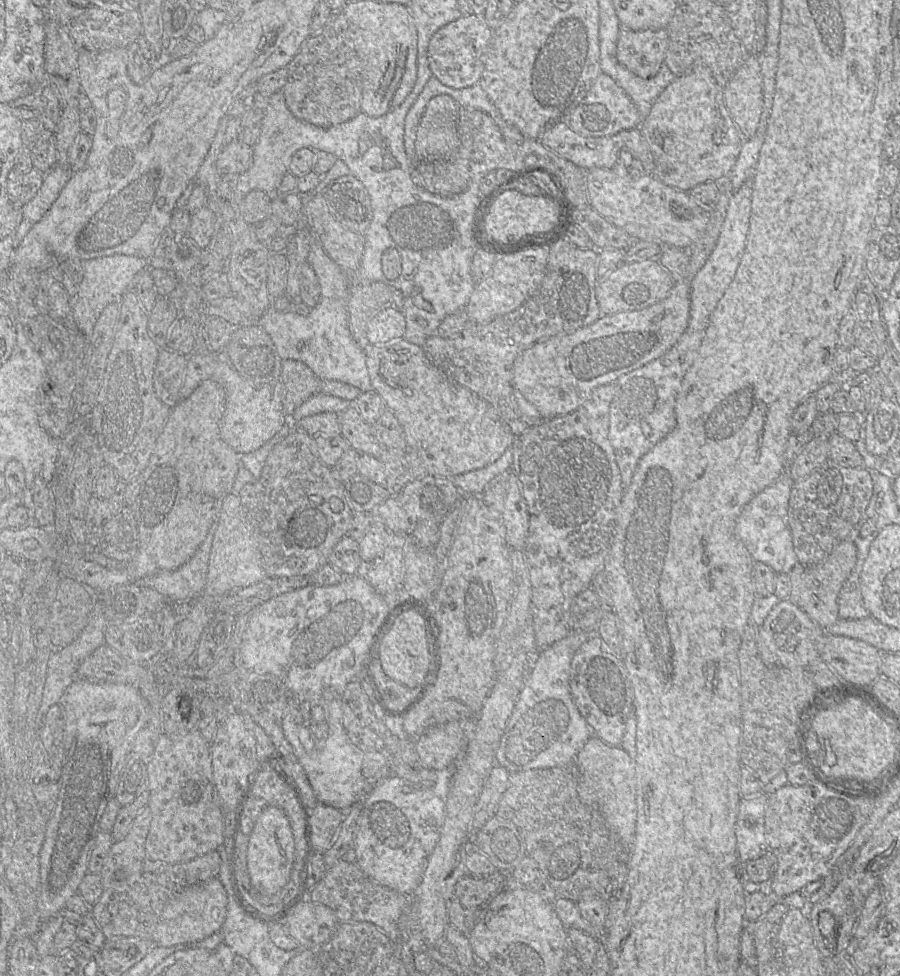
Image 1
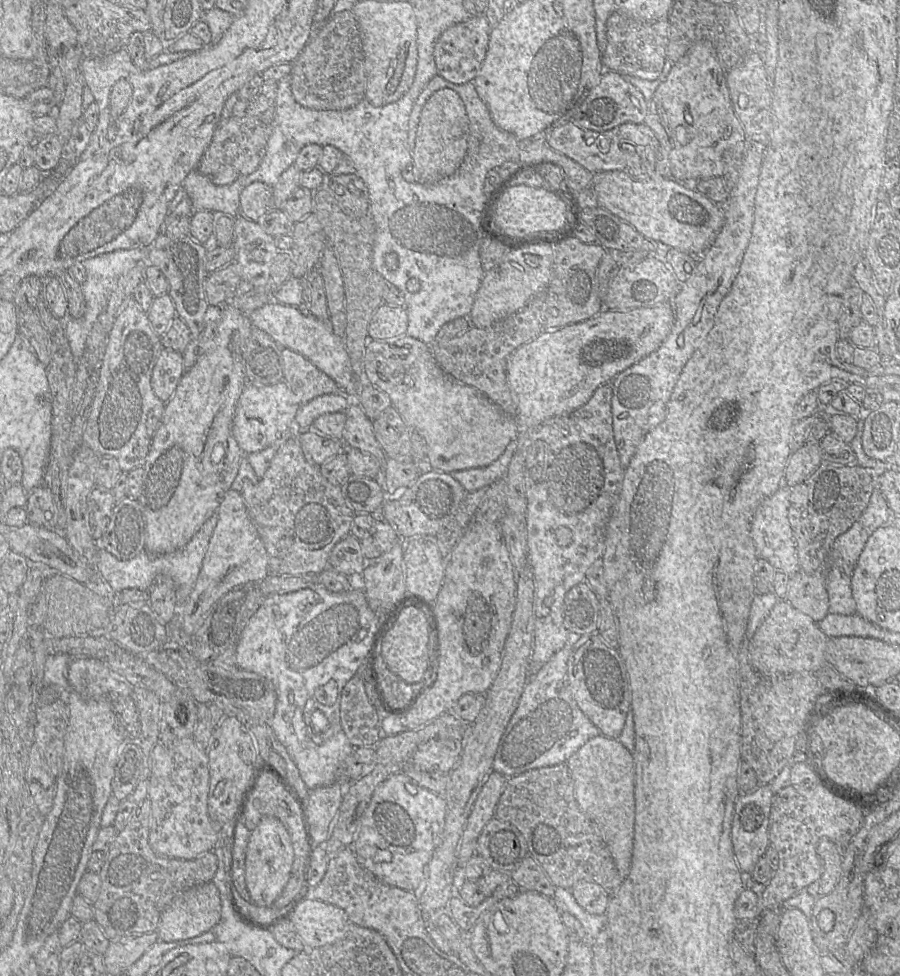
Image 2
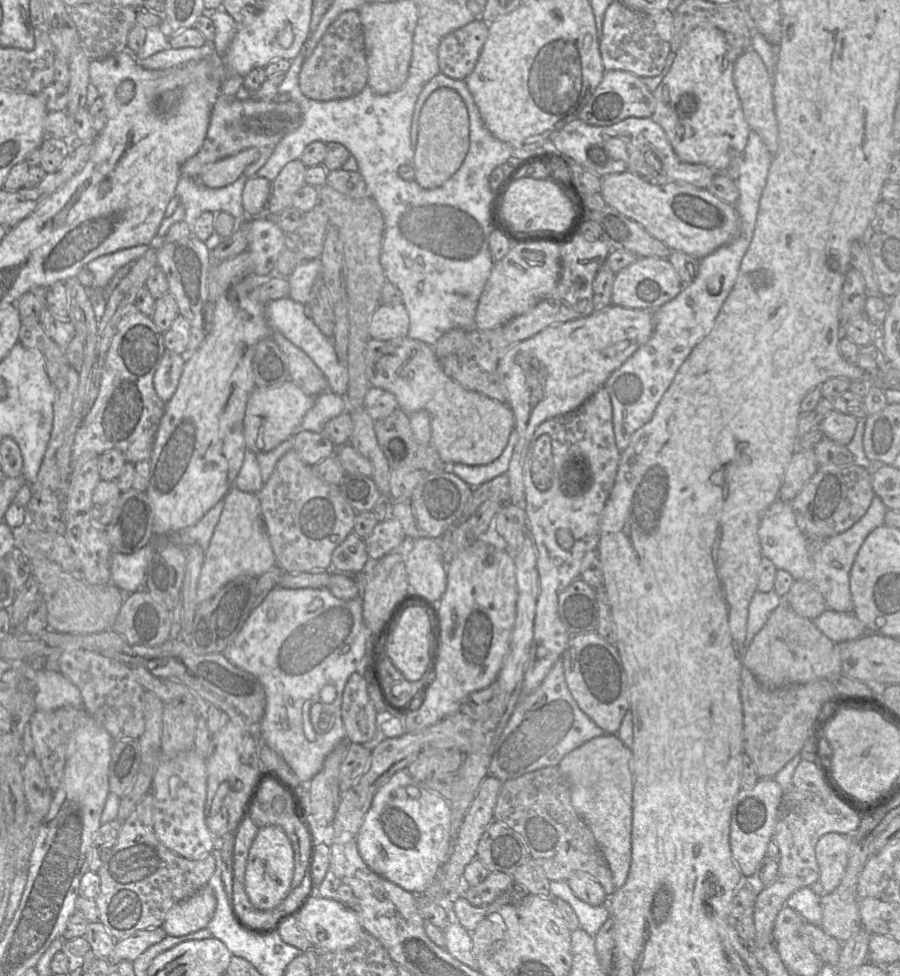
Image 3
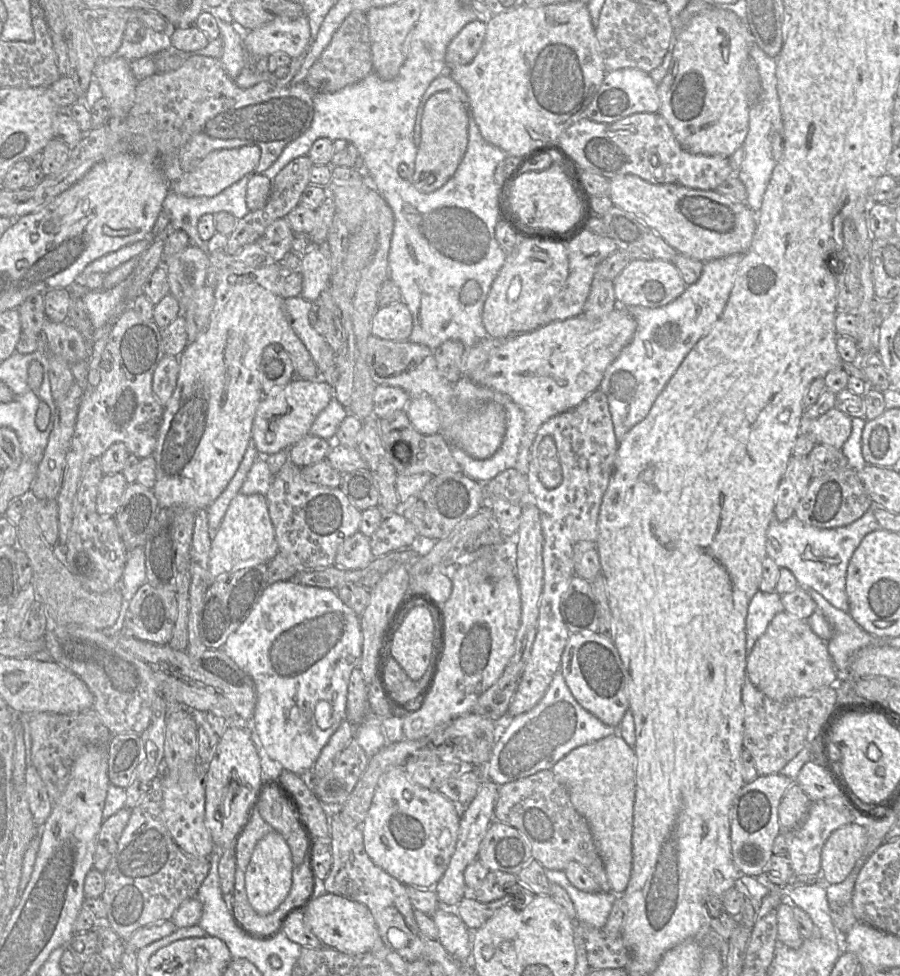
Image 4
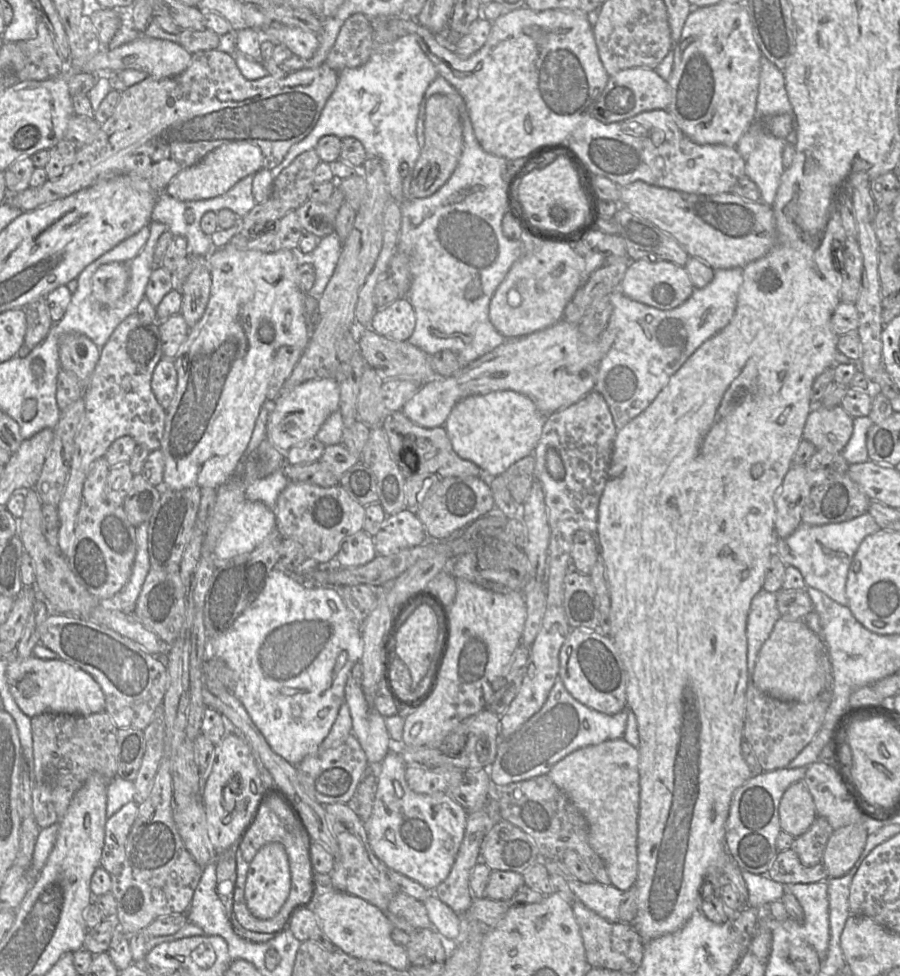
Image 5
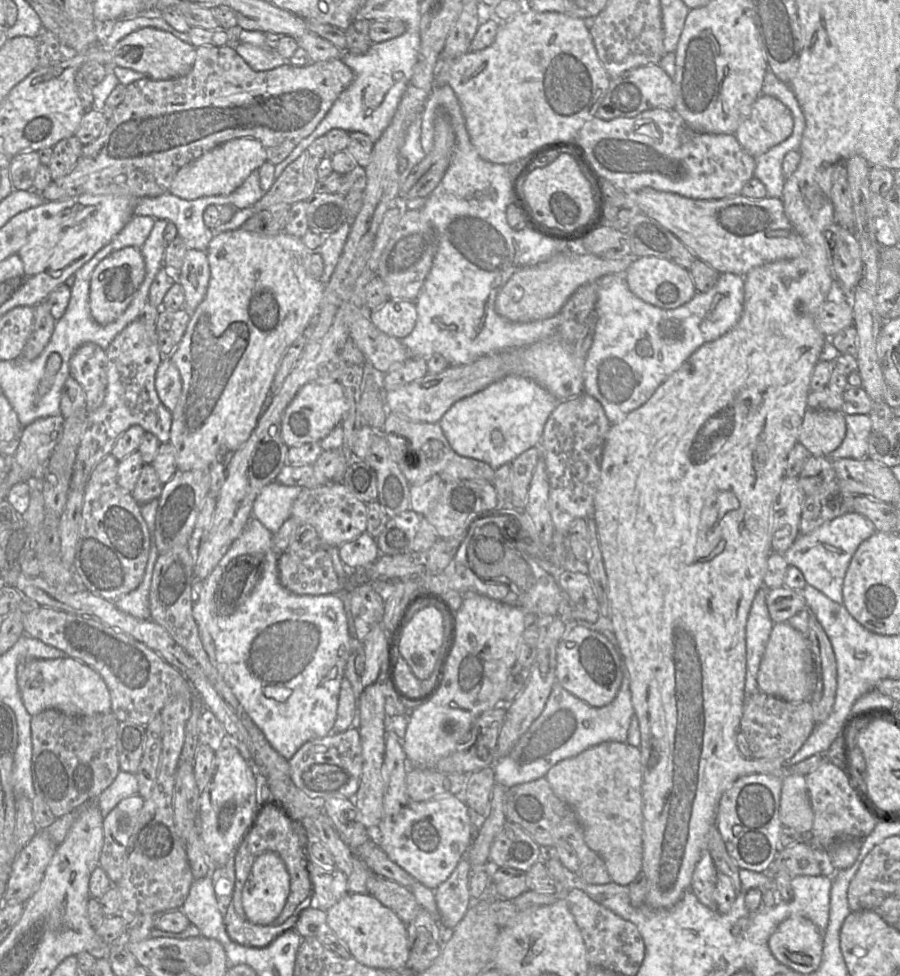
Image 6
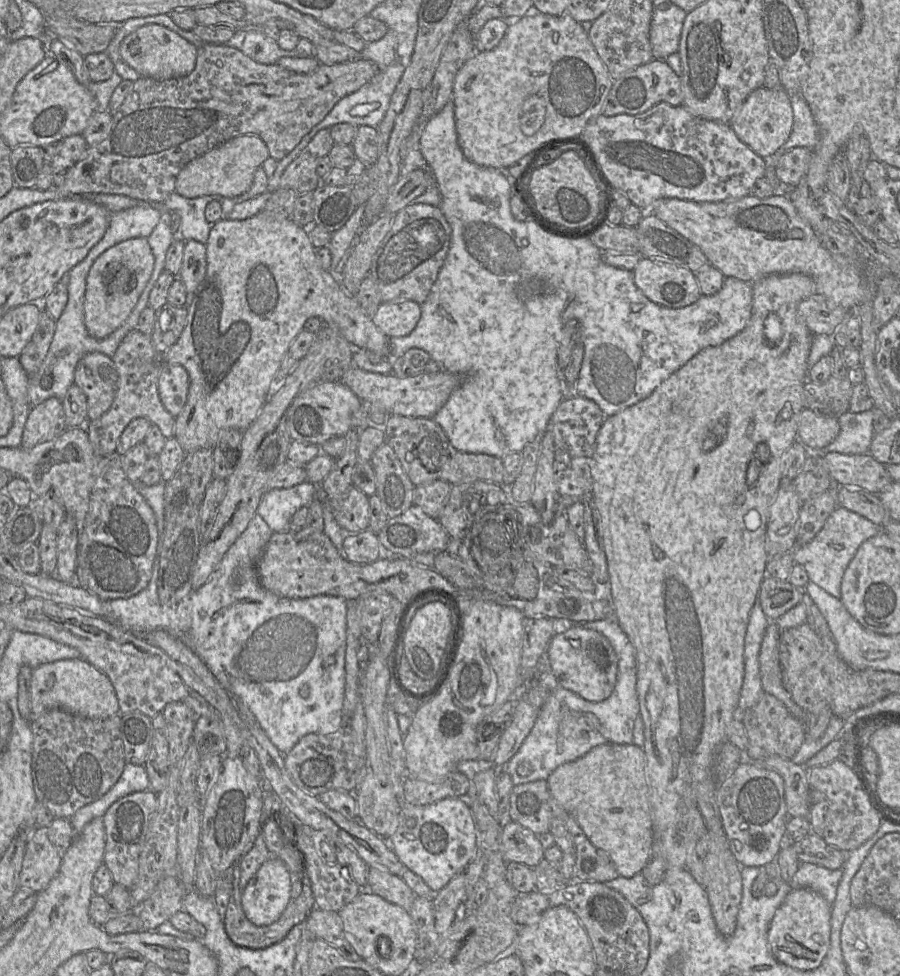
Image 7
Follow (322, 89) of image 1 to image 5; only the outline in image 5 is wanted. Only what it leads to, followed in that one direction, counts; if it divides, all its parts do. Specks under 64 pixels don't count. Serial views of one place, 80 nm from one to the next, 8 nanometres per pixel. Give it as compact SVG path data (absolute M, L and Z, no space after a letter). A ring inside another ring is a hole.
M356 13L341 26L324 63L337 72L344 68L357 68L368 62L374 50L371 21L364 14Z

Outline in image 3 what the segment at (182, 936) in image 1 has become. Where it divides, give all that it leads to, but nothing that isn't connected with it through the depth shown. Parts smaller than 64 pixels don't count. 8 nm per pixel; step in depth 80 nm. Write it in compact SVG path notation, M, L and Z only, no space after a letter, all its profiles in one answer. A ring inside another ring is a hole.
M206 885L174 905L161 927L168 936L184 936L206 928L215 913L216 903L213 889Z

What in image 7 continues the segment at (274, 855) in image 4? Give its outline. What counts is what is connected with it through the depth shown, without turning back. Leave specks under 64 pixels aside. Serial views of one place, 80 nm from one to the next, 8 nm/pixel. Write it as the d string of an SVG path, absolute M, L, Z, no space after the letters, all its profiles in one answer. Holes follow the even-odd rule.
M279 858L265 861L242 893L242 907L247 919L256 926L276 922L291 896L291 876Z

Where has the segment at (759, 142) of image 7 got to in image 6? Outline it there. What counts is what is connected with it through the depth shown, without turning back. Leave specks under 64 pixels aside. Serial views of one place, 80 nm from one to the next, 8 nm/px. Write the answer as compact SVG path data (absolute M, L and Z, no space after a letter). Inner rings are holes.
M761 94L734 135L741 147L756 158L785 141L793 131L793 124L789 108L777 98Z

